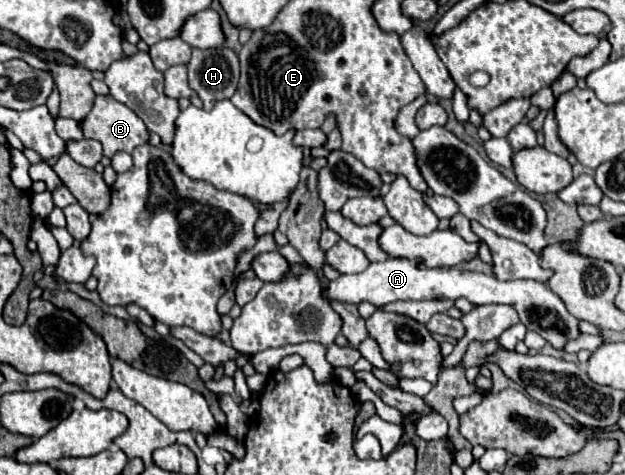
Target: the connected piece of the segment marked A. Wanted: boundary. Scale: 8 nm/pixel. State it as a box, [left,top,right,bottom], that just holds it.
[324,257,578,349]

